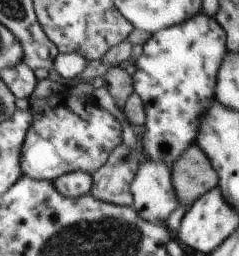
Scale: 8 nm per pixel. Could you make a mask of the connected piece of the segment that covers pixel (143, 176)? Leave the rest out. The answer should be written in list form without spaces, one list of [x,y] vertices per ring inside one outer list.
[[[147,160],[141,164],[130,192],[135,213],[151,223],[166,222],[180,204],[172,182],[171,167],[164,163]]]

